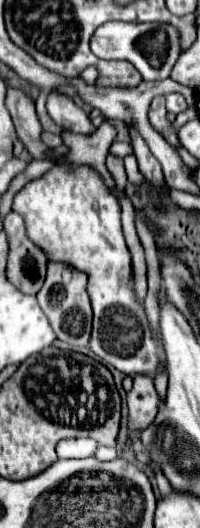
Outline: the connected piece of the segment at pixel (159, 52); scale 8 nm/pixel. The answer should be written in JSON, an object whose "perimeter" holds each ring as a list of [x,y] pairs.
{"perimeter":[[[104,23],[96,29],[90,49],[100,59],[126,59],[142,75],[144,81],[164,81],[180,57],[180,31],[170,23]]]}

